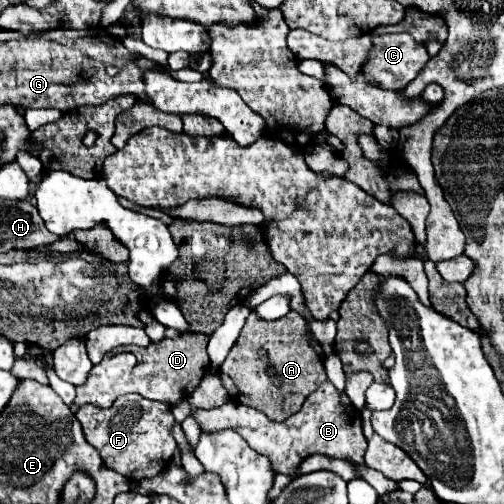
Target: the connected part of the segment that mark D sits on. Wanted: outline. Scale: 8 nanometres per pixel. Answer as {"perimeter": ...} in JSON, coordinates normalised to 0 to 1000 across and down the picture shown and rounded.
{"perimeter":[[[355,663],[351,671],[323,671],[319,679],[300,679],[288,690],[276,687],[236,687],[220,698],[228,698],[224,706],[208,706],[200,714],[200,722],[181,730],[177,754],[153,770],[153,790],[149,790],[149,806],[165,806],[165,802],[188,802],[196,810],[216,810],[236,786],[268,778],[280,782],[284,790],[296,794],[315,794],[327,798],[335,806],[343,806],[347,798],[375,790],[375,782],[391,770],[391,762],[399,758],[399,750],[407,746],[411,730],[415,730],[415,706],[411,706],[411,663]]]}

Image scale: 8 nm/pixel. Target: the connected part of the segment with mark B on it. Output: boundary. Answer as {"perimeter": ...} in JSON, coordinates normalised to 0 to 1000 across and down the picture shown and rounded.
{"perimeter":[[[649,754],[629,770],[601,802],[601,810],[562,837],[542,837],[514,813],[486,802],[442,802],[423,813],[383,813],[401,857],[435,857],[438,853],[474,853],[474,861],[516,901],[532,907],[538,933],[546,940],[569,940],[577,948],[597,944],[593,921],[621,901],[645,901],[653,909],[692,913],[700,921],[720,921],[720,901],[728,873],[720,865],[716,817],[704,806],[685,806],[677,798],[673,774]]]}

